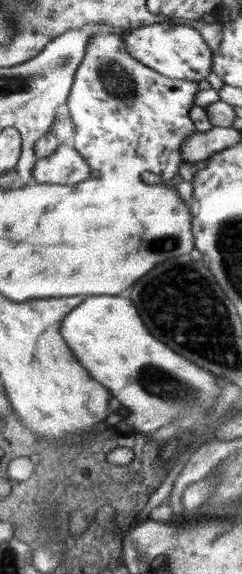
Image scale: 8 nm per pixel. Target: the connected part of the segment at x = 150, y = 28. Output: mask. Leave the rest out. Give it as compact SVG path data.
M167 21L143 26L122 34L126 53L142 65L170 79L185 79L199 83L207 77L213 67L210 46L192 26L185 22Z

